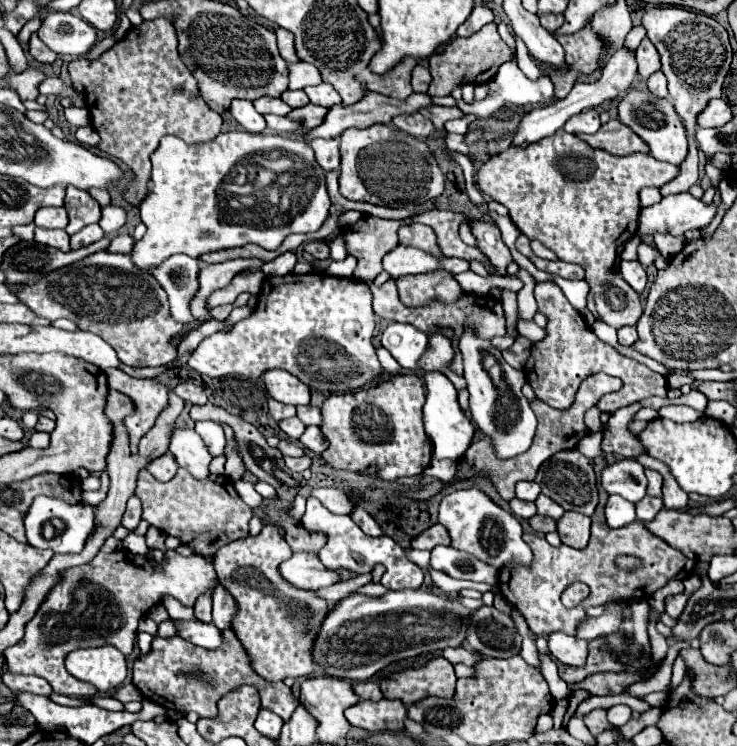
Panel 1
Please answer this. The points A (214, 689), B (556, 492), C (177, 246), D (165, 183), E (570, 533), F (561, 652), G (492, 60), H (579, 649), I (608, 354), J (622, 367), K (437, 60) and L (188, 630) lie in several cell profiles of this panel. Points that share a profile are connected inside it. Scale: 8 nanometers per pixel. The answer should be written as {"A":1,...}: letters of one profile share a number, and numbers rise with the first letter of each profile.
{"A":1,"B":2,"C":3,"D":3,"E":4,"F":5,"G":6,"H":5,"I":7,"J":7,"K":6,"L":8}

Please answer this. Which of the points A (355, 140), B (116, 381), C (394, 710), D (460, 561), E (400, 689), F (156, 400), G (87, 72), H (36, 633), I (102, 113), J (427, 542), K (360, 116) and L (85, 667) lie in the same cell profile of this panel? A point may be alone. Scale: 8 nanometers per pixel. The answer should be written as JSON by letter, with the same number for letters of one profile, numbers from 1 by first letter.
{"A":1,"B":2,"C":3,"D":4,"E":5,"F":2,"G":6,"H":7,"I":6,"J":8,"K":9,"L":10}

